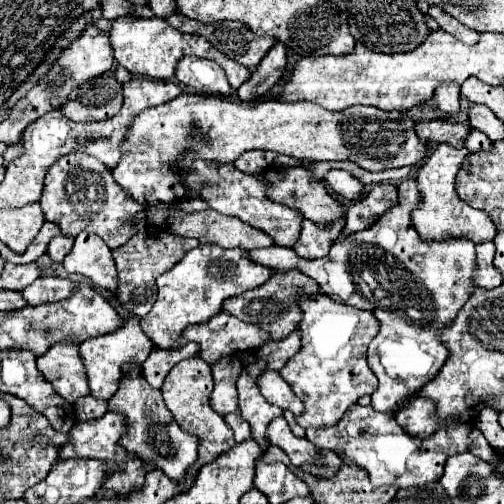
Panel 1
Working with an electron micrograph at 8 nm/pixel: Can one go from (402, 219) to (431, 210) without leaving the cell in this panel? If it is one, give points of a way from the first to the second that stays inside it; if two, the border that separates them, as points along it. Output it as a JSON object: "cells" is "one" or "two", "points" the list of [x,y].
{"cells":"two","points":[[415,179],[417,188],[421,193],[422,202],[421,206],[413,210],[412,219],[421,240],[443,241],[449,240],[452,237],[459,239]]}

